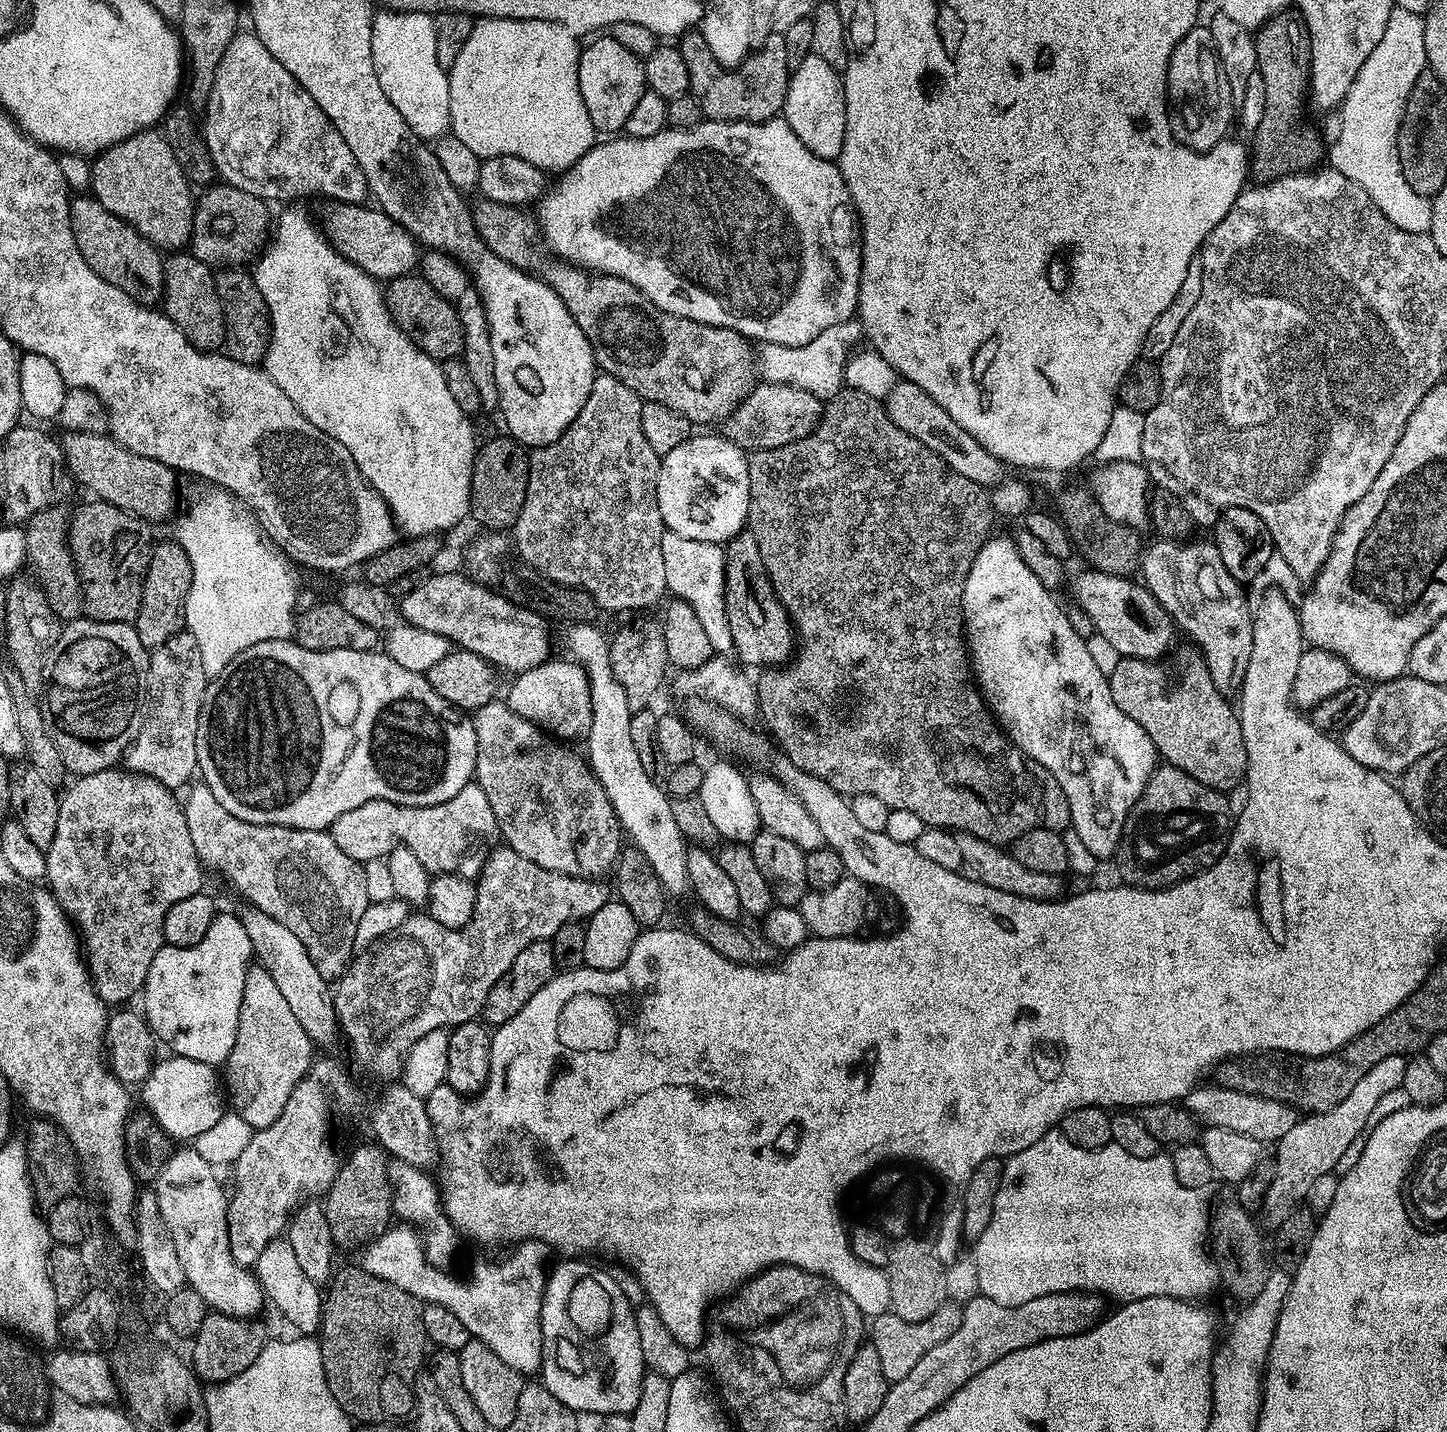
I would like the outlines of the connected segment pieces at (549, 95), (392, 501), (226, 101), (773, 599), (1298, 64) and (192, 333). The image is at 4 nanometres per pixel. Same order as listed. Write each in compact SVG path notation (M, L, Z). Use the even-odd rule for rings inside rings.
M484 18L473 27L470 38L454 66L448 71L450 86L451 135L470 146L481 158L513 155L525 159L543 170L560 168L567 170L581 160L597 143L596 127L586 114L576 71L582 51L577 37L566 31L561 24L545 20L511 20L510 18Z
M284 212L274 224L274 231L266 247L261 251L254 264L256 277L256 289L262 294L262 298L268 307L268 349L262 361L262 367L268 373L268 377L275 382L298 406L298 410L318 430L322 430L330 438L342 442L346 450L354 458L357 470L364 476L364 482L369 488L373 488L380 497L388 503L388 511L392 513L393 521L398 525L399 531L405 537L413 538L428 533L443 533L443 528L452 528L463 516L470 512L470 482L472 481L472 463L476 457L478 440L467 436L464 432L448 432L444 424L456 424L462 420L462 413L458 406L452 403L450 390L444 388L444 370L437 361L431 360L417 344L409 338L398 325L392 321L392 315L388 312L388 302L381 285L373 276L366 274L354 262L344 259L341 252L336 251L331 240L323 231L316 229L316 224L308 220L304 212Z
M239 33L226 48L216 67L214 86L208 95L204 114L202 135L211 155L211 165L232 188L265 202L294 200L318 193L345 204L364 204L369 199L366 174L362 174L362 166L358 166L342 134L323 113L318 102L253 33Z
M745 530L727 541L724 548L724 563L731 566L731 575L733 572L736 576L752 576L752 596L756 599L752 613L740 608L737 612L733 611L730 616L734 652L735 655L740 655L739 663L741 665L760 664L759 666L787 664L794 655L794 625L788 618L788 611L783 608L780 599L772 591L772 584L764 572L764 563L762 554L758 550L758 542L754 542L752 532Z
M1285 10L1266 21L1255 33L1256 41L1256 67L1262 74L1266 86L1266 110L1262 114L1262 122L1254 134L1256 149L1250 152L1250 168L1255 179L1260 182L1276 180L1279 176L1290 176L1294 172L1312 170L1321 163L1322 148L1320 140L1300 129L1300 107L1306 104L1306 93L1309 91L1308 71L1312 68L1312 55L1310 54L1310 38L1308 28L1304 25L1304 17L1296 10Z
M177 251L164 261L162 311L201 352L216 352L223 349L226 326L222 302L216 289L214 268L213 265L202 262L197 256L192 255L191 251Z

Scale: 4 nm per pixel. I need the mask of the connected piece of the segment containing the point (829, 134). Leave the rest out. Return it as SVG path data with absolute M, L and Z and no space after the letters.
M814 55L806 57L800 66L791 69L782 118L790 130L798 134L802 146L806 146L810 154L839 161L842 142L846 138L846 102L841 73L833 70L827 62L822 62L822 58Z

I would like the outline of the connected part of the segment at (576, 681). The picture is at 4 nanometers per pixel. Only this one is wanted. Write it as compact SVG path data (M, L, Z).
M547 660L519 673L506 695L508 708L562 740L585 737L591 726L592 704L588 673L577 661Z

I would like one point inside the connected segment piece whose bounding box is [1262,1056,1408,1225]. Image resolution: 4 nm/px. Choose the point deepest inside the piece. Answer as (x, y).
(1311, 1147)

